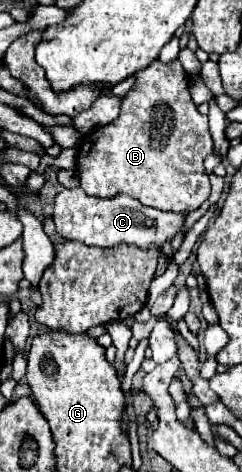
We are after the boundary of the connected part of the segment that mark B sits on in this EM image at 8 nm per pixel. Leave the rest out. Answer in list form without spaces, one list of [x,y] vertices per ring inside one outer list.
[[[155,60],[153,64],[149,64],[149,68],[143,68],[135,76],[137,82],[123,96],[121,114],[111,124],[85,134],[77,146],[77,174],[81,188],[89,196],[127,194],[151,208],[193,212],[205,202],[211,192],[209,174],[205,174],[203,166],[205,156],[213,150],[207,116],[197,112],[197,106],[189,94],[189,76],[185,74],[179,60],[171,64]]]

